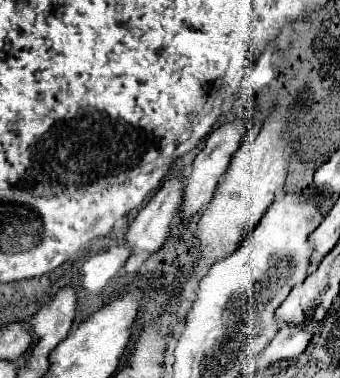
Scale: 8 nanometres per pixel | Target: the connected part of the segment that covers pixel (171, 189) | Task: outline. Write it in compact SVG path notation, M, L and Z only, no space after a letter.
M184 177L166 179L164 187L138 211L136 219L130 223L124 241L130 247L130 255L136 251L156 253L168 237L172 217L180 207Z

